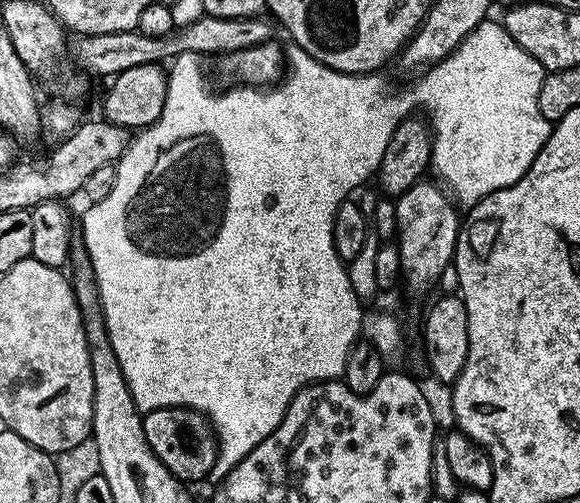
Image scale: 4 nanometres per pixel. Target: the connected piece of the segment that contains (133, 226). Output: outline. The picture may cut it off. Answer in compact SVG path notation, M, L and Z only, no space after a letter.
M487 19L479 23L453 53L419 72L415 76L419 77L411 83L410 89L402 89L399 93L392 86L386 85L385 79L378 77L382 75L377 72L341 73L297 47L285 50L288 72L277 82L276 87L226 87L223 93L218 94L214 94L206 82L206 73L202 70L203 58L199 54L185 53L173 58L171 65L174 66L169 66L166 79L168 95L164 111L160 111L160 119L156 119L156 123L141 130L131 140L130 146L118 160L114 186L104 199L91 204L83 215L81 240L86 246L90 266L94 269L112 351L116 351L116 359L120 359L120 371L124 371L124 379L128 379L128 391L132 391L132 399L139 413L145 415L154 409L184 407L205 415L214 426L214 434L218 436L218 458L209 475L211 482L225 481L232 467L236 467L236 463L240 463L248 451L264 443L264 439L268 439L268 435L280 427L292 399L304 386L341 378L348 363L348 355L358 344L362 331L364 308L358 299L368 301L379 294L375 266L376 255L382 243L374 231L370 230L363 250L347 264L340 259L334 246L332 223L336 219L340 203L353 194L350 192L377 174L380 159L384 159L384 151L392 139L392 131L396 131L404 118L415 111L422 111L418 109L426 109L425 116L434 135L434 150L430 160L432 173L435 173L433 176L462 207L480 203L480 199L492 195L492 191L512 187L512 183L519 181L528 167L532 167L536 155L540 155L542 144L550 138L552 128L552 123L540 115L540 87L547 70L536 59L532 59L532 55L524 52L520 43L512 39L512 35L508 35L505 25L494 21Z

